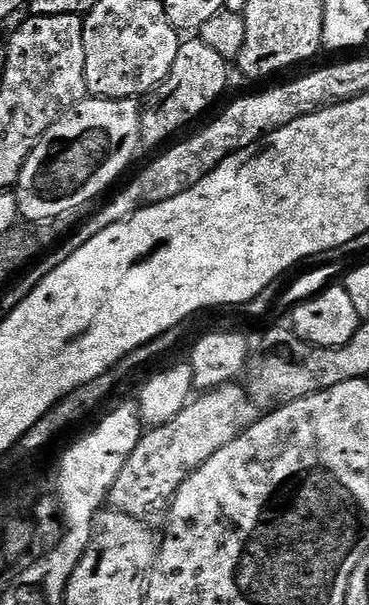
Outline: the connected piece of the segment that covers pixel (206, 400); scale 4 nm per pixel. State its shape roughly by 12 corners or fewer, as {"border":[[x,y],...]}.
{"border":[[239,382],[144,431],[110,507],[168,519],[185,480],[260,419]]}

